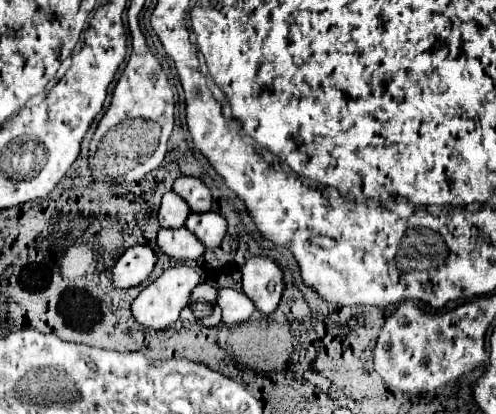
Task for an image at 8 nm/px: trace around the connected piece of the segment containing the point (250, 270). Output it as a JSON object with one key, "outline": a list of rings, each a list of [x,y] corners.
{"outline":[[[259,255],[247,259],[247,263],[241,267],[241,273],[245,295],[253,299],[261,313],[271,315],[277,309],[285,287],[283,269],[271,257]]]}

